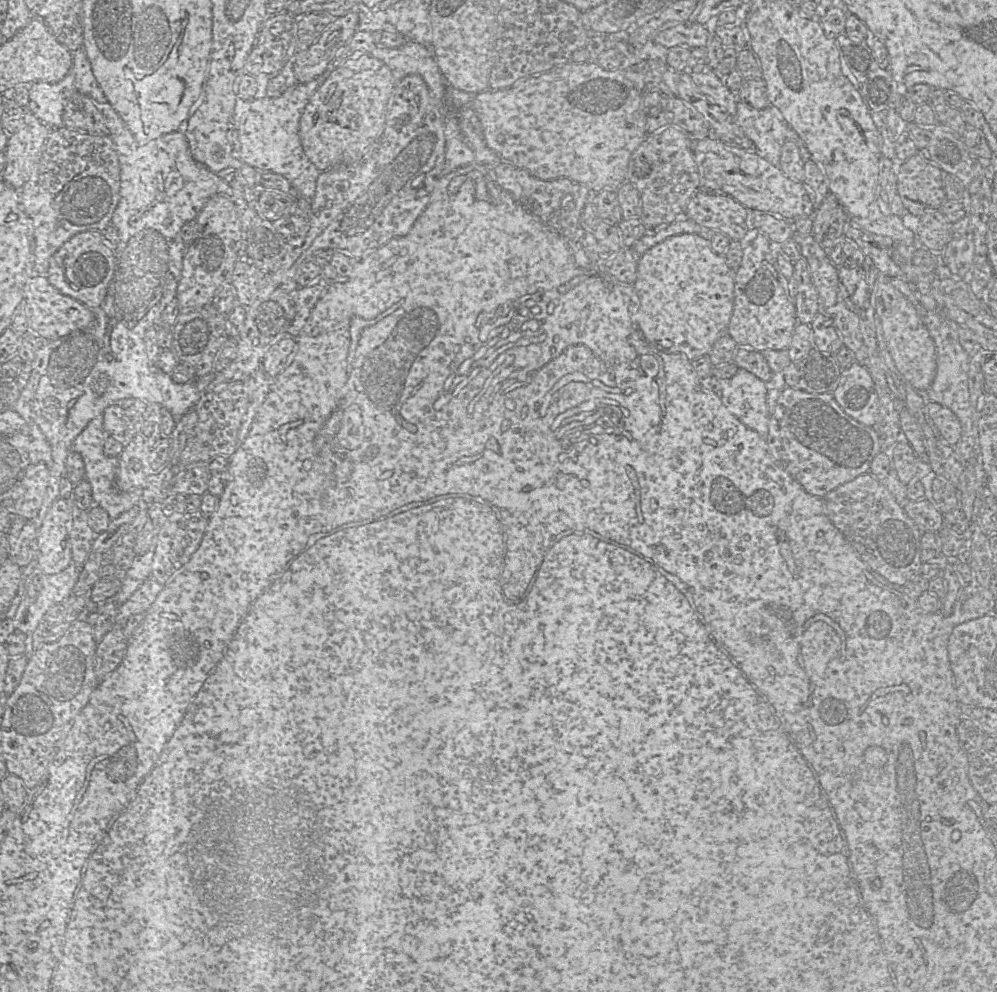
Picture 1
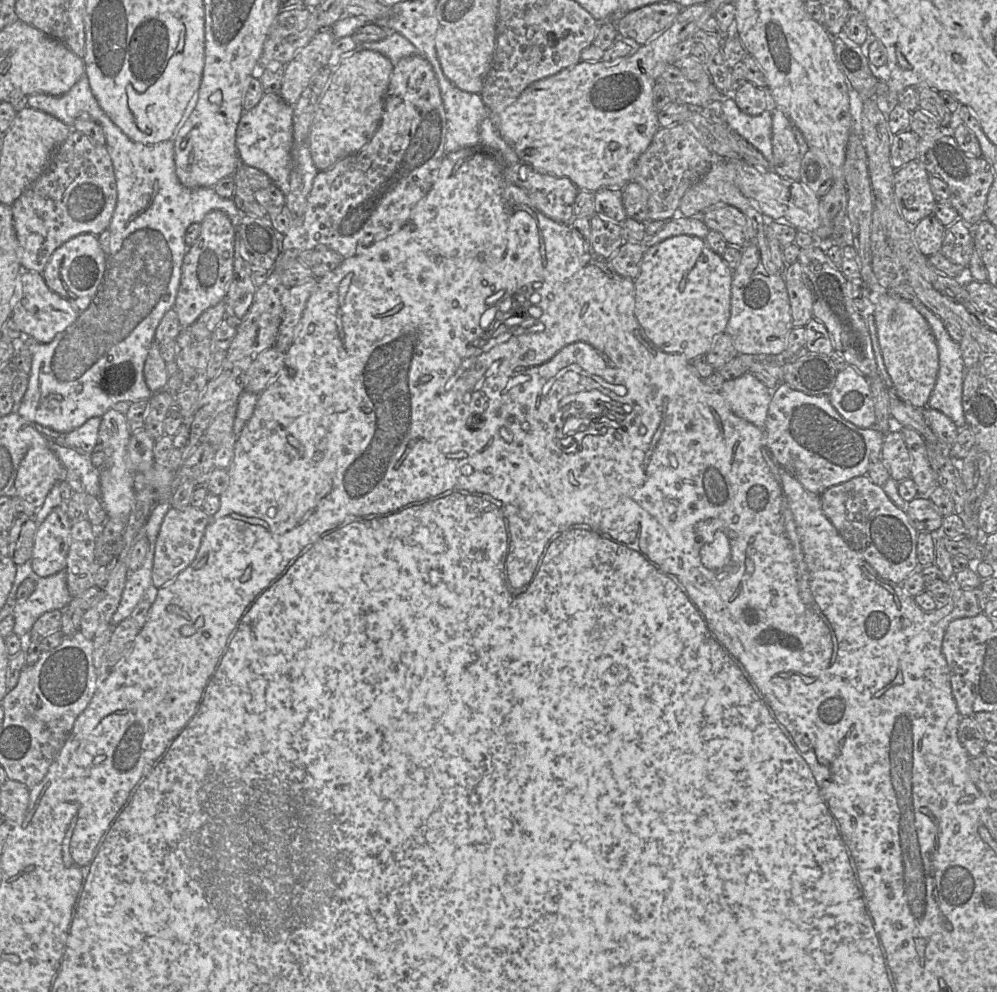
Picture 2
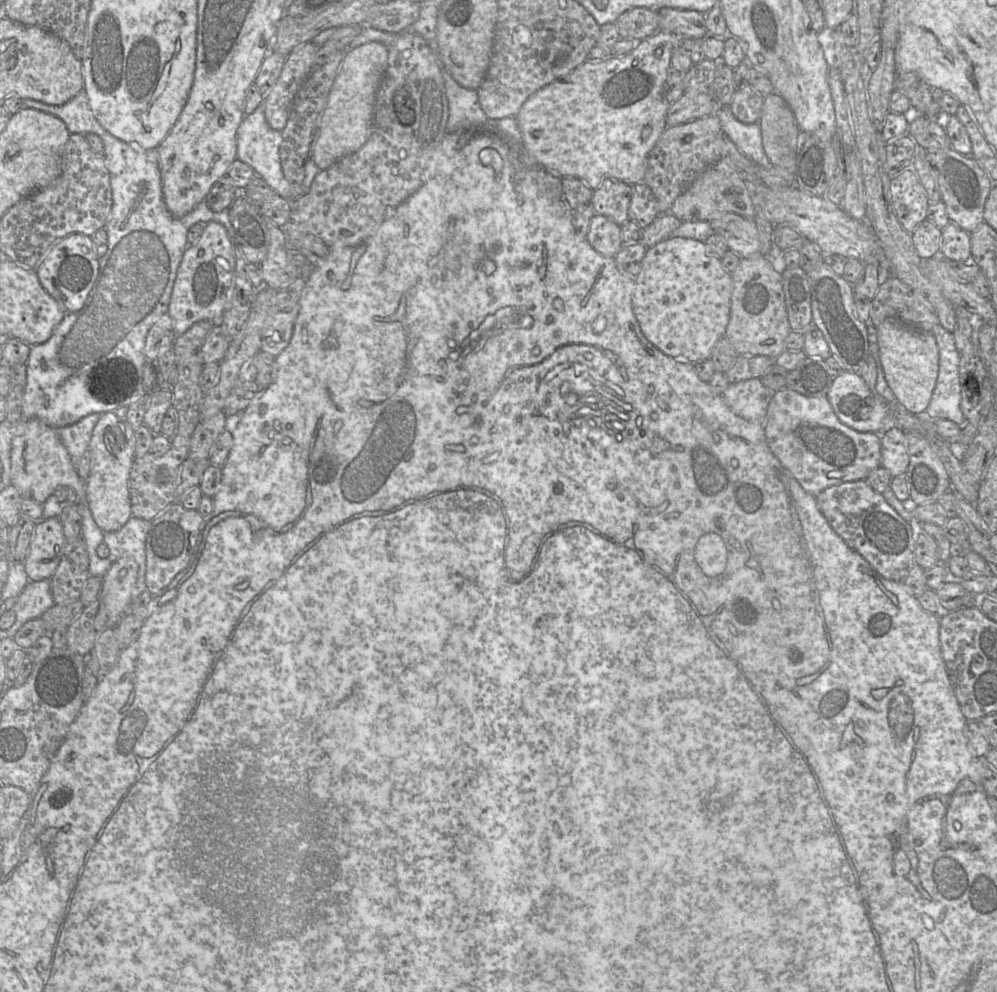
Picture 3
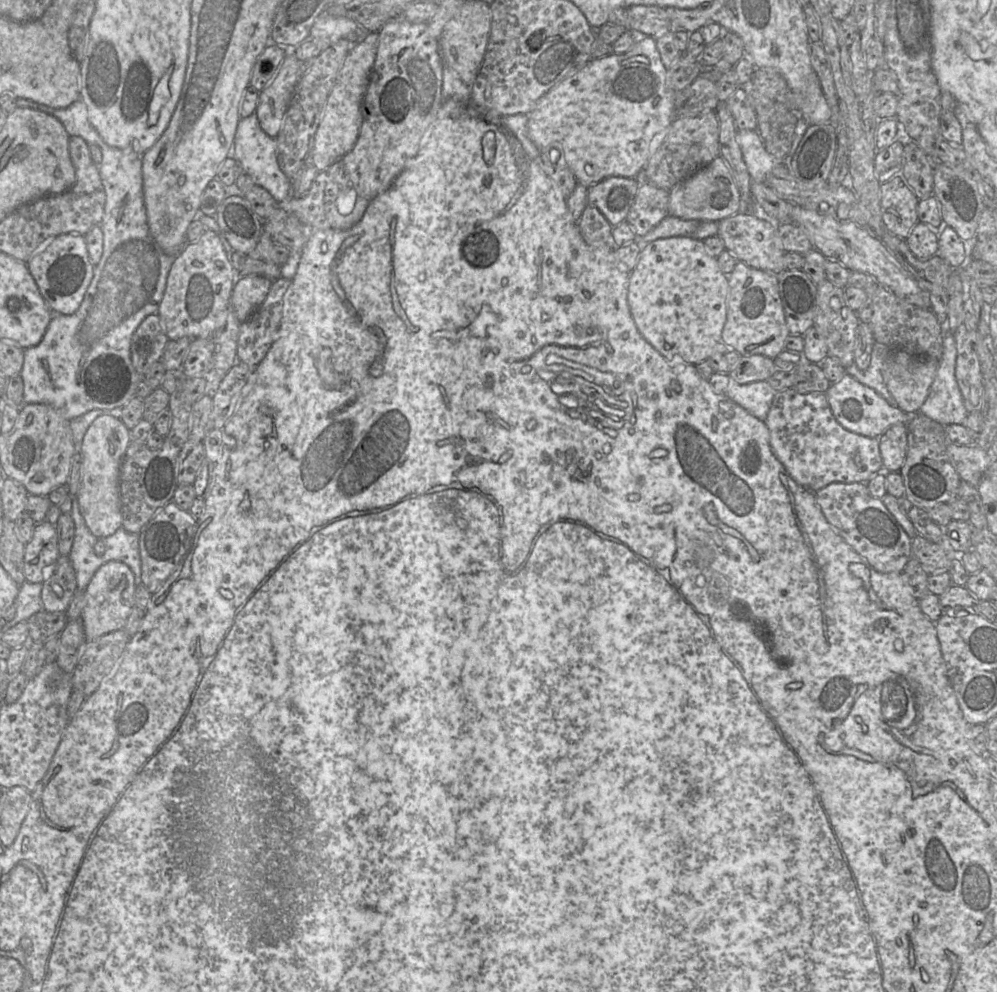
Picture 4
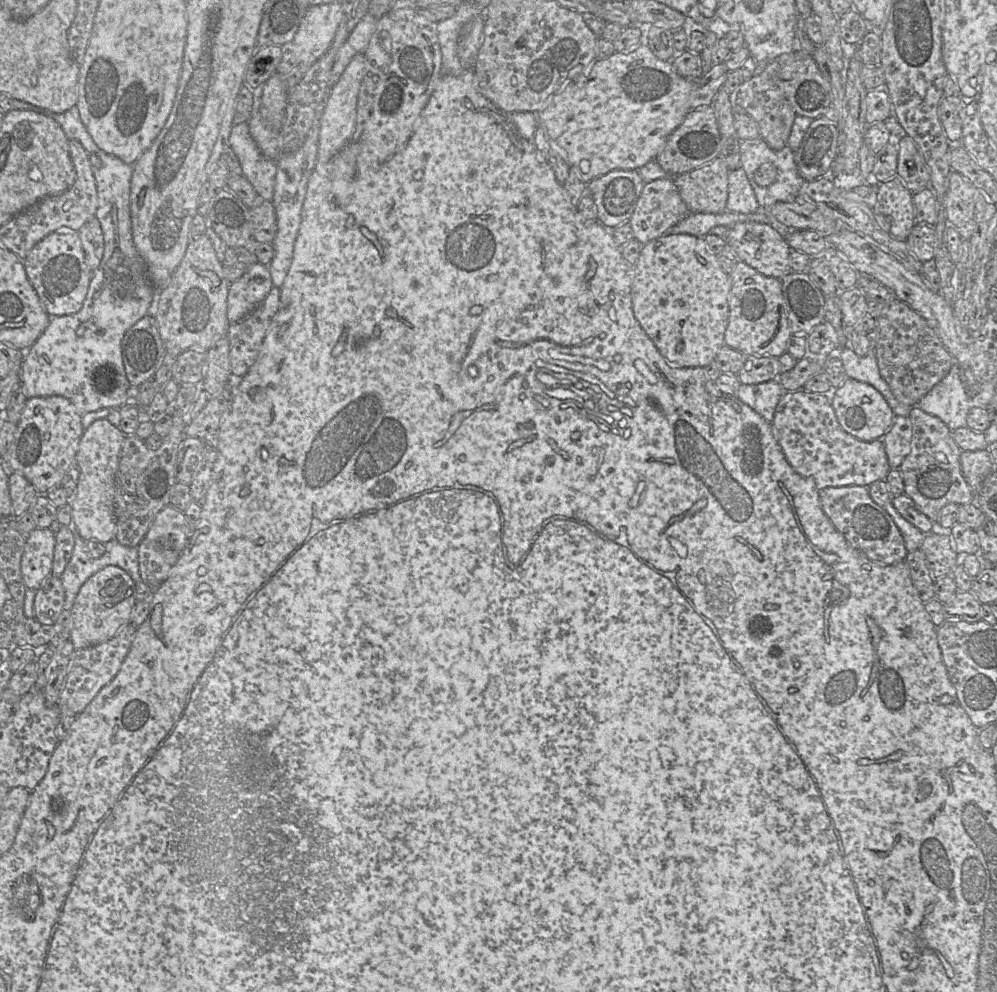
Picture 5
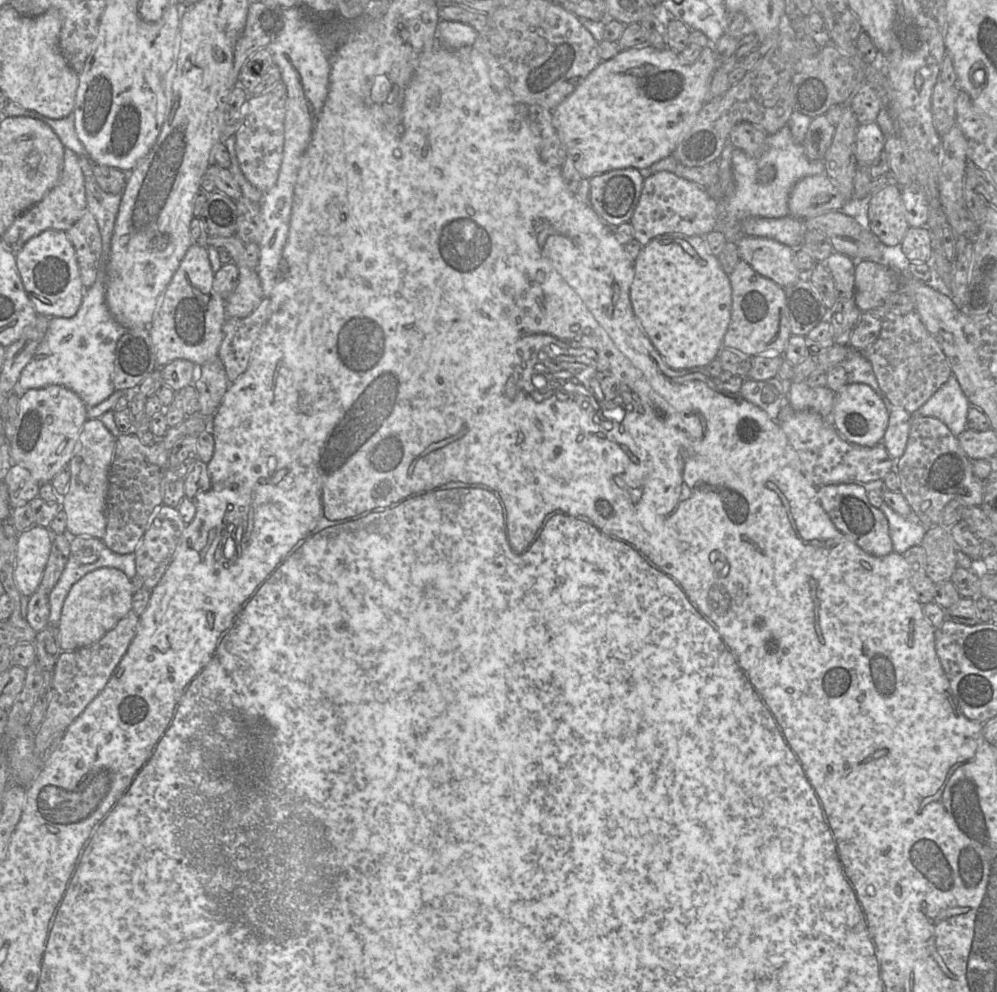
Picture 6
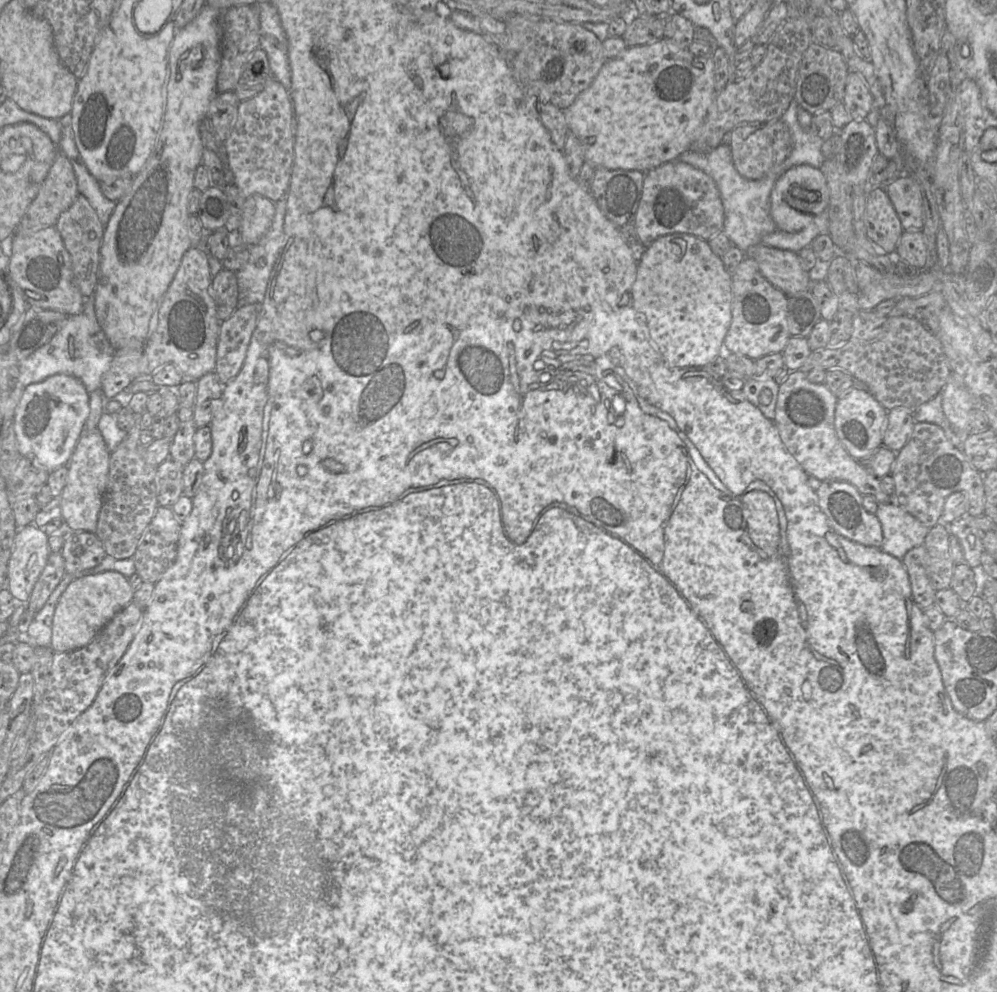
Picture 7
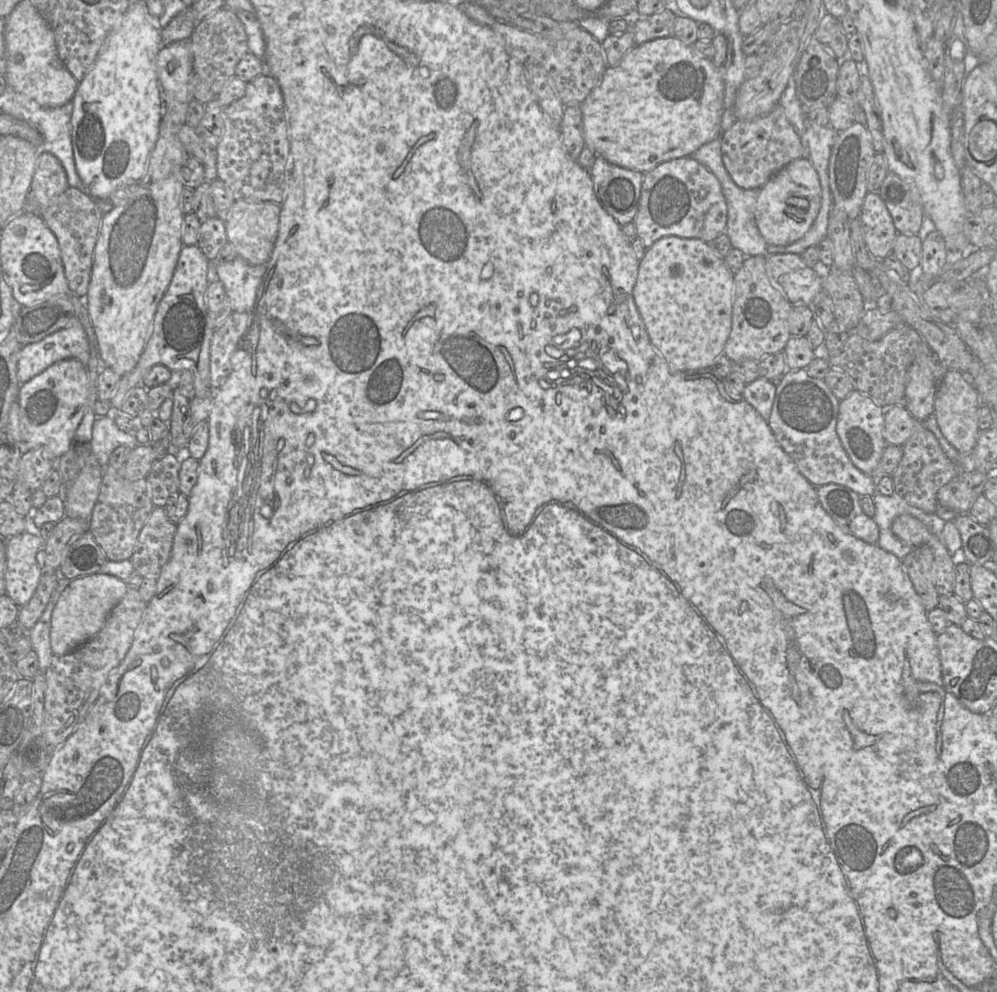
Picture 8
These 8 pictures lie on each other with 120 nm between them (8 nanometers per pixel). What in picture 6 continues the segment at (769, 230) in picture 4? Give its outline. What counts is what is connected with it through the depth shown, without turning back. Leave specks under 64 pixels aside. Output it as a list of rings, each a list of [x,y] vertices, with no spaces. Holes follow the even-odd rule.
[[[742,235],[736,242],[739,257],[751,268],[785,288],[802,275],[794,263],[795,249],[774,239]]]

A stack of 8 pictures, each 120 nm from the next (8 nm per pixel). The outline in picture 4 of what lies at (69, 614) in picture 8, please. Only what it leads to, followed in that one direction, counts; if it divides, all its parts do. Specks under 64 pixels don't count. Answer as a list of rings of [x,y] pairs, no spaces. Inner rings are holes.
[[[109,561],[95,572],[85,589],[85,606],[81,614],[86,642],[125,627],[135,606],[135,590],[134,574],[123,562]]]

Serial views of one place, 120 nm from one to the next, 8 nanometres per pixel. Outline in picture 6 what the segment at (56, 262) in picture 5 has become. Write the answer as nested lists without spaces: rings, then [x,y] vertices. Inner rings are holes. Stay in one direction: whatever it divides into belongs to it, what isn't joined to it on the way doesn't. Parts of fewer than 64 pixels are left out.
[[[46,230],[27,241],[16,254],[16,264],[24,289],[38,315],[48,318],[72,318],[85,295],[76,252],[67,233]]]

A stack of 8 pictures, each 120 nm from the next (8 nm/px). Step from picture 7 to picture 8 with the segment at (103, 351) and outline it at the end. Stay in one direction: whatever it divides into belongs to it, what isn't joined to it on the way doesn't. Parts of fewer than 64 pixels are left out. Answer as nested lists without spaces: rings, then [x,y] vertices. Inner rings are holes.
[[[79,319],[46,336],[42,340],[21,347],[17,361],[17,379],[26,383],[57,361],[75,358],[86,367],[91,351],[86,332]]]

